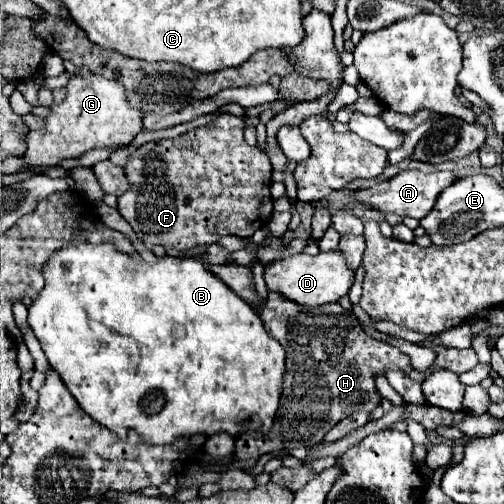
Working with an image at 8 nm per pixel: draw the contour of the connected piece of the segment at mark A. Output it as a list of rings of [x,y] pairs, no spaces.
[[[406,170],[406,172],[398,172],[394,178],[390,178],[388,182],[380,182],[362,190],[356,190],[356,194],[352,196],[352,200],[356,204],[364,204],[366,208],[374,208],[382,214],[398,214],[398,216],[410,216],[420,220],[422,216],[426,216],[438,194],[448,188],[452,182],[456,180],[454,172],[432,172],[432,174],[422,174],[418,170]]]

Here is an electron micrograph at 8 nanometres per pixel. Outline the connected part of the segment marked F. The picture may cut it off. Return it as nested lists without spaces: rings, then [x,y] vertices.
[[[222,112],[206,126],[200,126],[176,138],[144,144],[130,156],[124,172],[130,180],[130,190],[118,198],[118,212],[128,220],[138,240],[148,250],[162,246],[166,252],[186,252],[196,246],[214,244],[228,234],[250,238],[256,230],[268,224],[272,214],[272,164],[264,150],[246,144],[244,118],[232,116],[228,112]]]

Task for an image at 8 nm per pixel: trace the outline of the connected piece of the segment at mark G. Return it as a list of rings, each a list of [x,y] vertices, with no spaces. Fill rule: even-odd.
[[[100,74],[72,76],[68,82],[68,94],[46,118],[46,128],[32,130],[26,136],[28,150],[24,154],[26,168],[56,168],[62,160],[80,158],[94,148],[126,146],[142,130],[142,112],[132,108],[124,96],[124,86],[116,80],[108,80]]]

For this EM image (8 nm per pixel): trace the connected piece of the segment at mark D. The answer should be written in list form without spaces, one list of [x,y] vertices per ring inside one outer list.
[[[320,252],[318,256],[296,254],[286,256],[284,260],[276,260],[264,268],[264,282],[268,292],[278,292],[286,300],[292,300],[300,306],[316,308],[328,302],[336,302],[346,296],[350,286],[354,284],[354,272],[346,266],[342,252]]]

